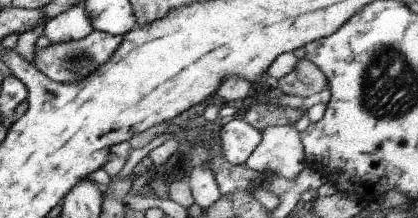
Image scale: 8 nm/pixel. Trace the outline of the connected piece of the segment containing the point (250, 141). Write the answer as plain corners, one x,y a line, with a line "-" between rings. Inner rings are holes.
233,118
220,128
220,144
225,160
243,165
244,160
260,142
262,132
255,130
241,118

